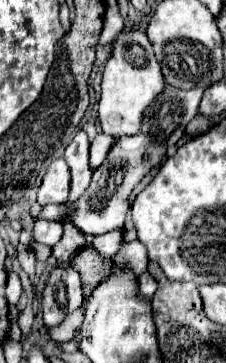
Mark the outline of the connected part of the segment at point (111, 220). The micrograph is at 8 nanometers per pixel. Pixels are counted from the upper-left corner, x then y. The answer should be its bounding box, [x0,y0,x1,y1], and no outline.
[63,86,203,236]

